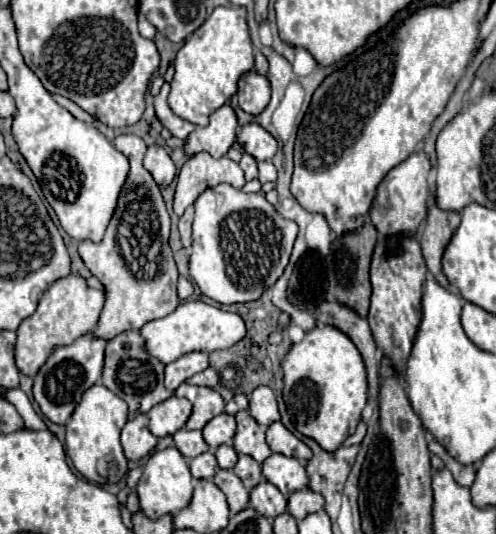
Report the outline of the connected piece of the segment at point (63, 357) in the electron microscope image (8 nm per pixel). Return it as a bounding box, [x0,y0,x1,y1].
[34,333,106,425]

